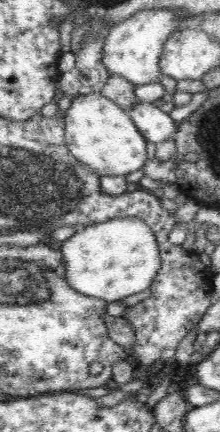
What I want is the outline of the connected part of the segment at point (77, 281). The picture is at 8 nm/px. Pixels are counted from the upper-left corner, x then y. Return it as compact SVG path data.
M115 218L80 228L58 249L70 287L109 303L147 290L162 265L155 233L139 218Z

